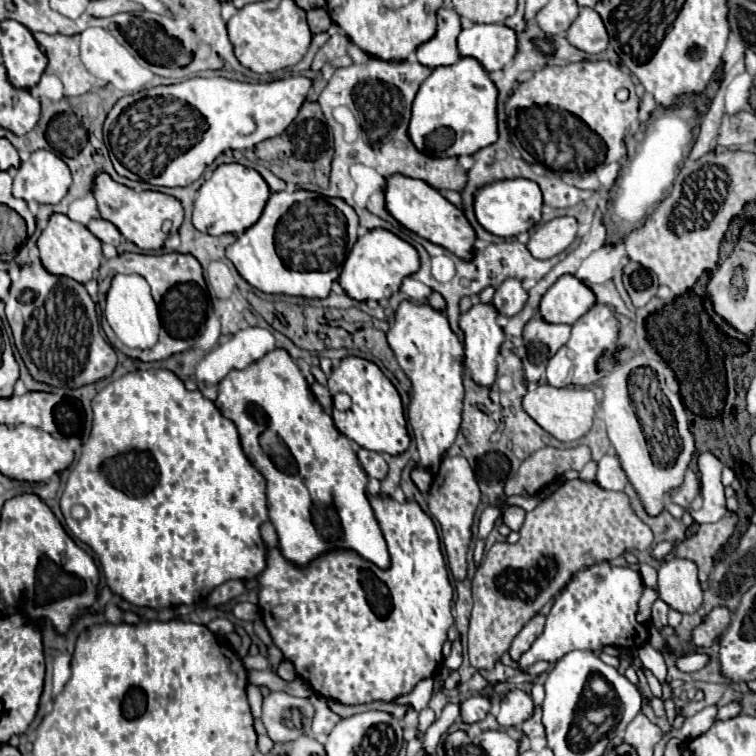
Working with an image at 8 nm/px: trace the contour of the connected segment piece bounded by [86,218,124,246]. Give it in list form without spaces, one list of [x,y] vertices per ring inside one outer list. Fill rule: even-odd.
[[[102,218],[90,220],[86,228],[88,228],[100,242],[114,244],[114,246],[118,246],[120,242],[124,242],[124,236],[120,234],[120,230],[118,230],[112,222],[108,222],[108,220],[102,220]]]

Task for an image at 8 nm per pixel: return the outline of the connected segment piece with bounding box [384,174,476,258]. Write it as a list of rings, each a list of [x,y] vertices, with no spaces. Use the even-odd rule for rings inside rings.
[[[394,174],[394,176],[386,178],[384,198],[386,198],[386,210],[410,232],[430,240],[432,244],[438,244],[438,246],[450,250],[452,254],[456,254],[460,258],[466,258],[466,254],[470,254],[474,238],[476,238],[472,226],[466,222],[466,216],[462,214],[462,210],[456,208],[454,204],[450,204],[436,188],[428,186],[422,180]]]

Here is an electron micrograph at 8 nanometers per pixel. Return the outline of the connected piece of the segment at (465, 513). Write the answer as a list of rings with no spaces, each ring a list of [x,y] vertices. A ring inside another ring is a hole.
[[[464,456],[444,458],[428,492],[428,508],[432,518],[436,518],[442,528],[442,540],[444,540],[444,548],[448,556],[448,566],[456,582],[464,582],[468,576],[466,554],[468,554],[468,546],[472,538],[472,520],[474,520],[478,502],[480,502],[480,488],[468,460]]]

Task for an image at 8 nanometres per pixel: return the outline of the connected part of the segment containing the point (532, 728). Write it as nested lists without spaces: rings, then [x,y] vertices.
[[[536,706],[534,714],[520,726],[528,738],[544,738],[546,736],[546,730],[544,730],[540,718],[542,718],[542,708]]]

